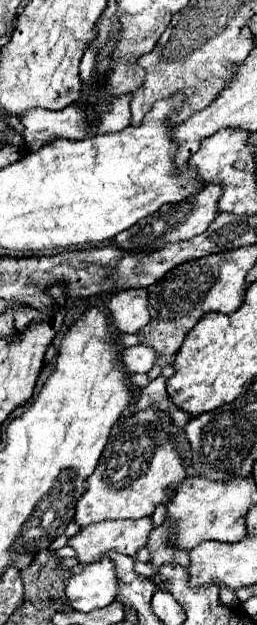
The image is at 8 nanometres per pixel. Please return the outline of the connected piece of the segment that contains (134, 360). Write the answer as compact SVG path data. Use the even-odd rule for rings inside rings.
M130 346L130 348L124 348L122 354L120 354L120 360L124 362L122 366L128 370L128 372L140 372L140 374L146 374L150 372L150 368L154 366L154 360L156 360L156 352L148 346Z

